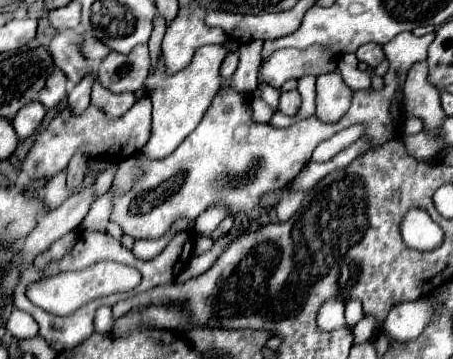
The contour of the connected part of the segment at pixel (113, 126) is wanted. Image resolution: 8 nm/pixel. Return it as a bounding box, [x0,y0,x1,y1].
[22,98,152,180]

